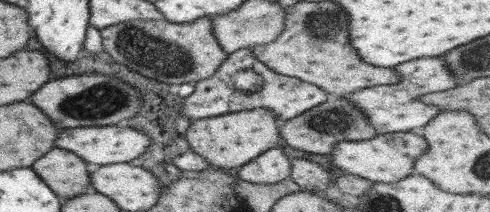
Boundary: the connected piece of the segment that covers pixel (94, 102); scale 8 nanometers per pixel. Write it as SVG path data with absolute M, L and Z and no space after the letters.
M88 73L71 75L61 79L51 78L27 98L27 102L39 108L59 129L86 126L109 126L119 120L131 118L139 108L139 94L117 80L113 74Z

